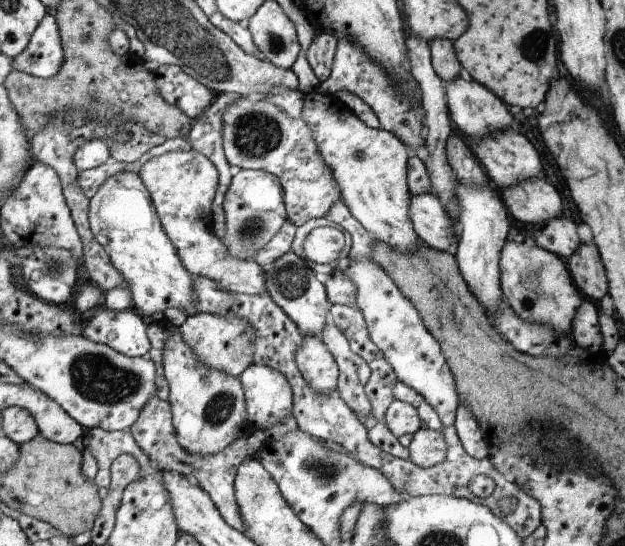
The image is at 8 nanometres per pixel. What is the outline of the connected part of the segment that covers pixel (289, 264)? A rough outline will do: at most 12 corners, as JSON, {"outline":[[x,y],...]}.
{"outline":[[292,249],[265,272],[266,291],[303,337],[321,339],[329,297]]}

